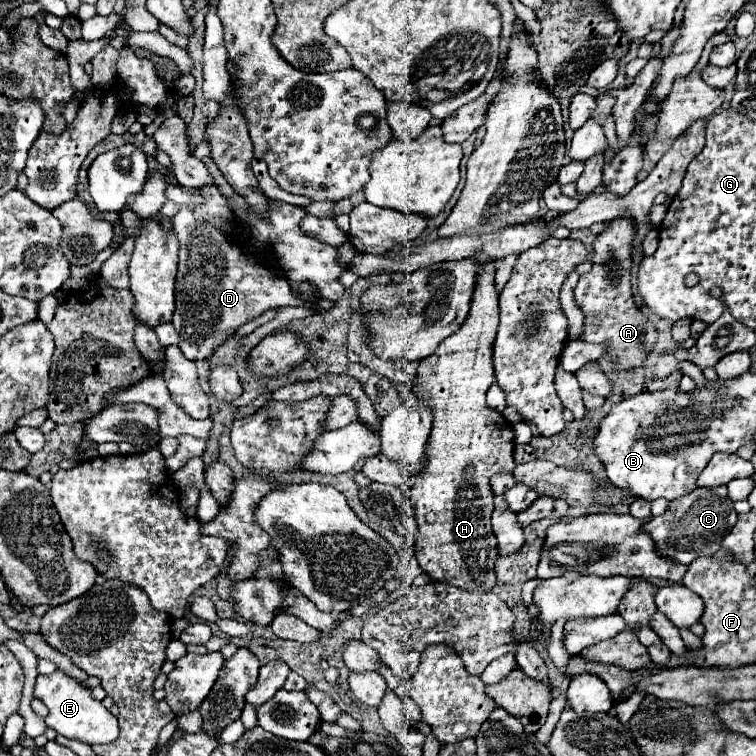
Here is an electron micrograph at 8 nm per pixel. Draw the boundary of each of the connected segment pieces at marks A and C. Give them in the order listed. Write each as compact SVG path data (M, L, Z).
M616 217L608 223L608 231L600 233L594 243L592 253L592 271L582 275L574 291L576 303L586 315L584 321L584 341L588 343L608 343L610 355L616 359L618 369L630 369L642 365L642 359L654 349L656 329L638 313L638 307L632 299L630 283L630 255L632 255L632 233L634 223L626 217Z
M716 487L716 489L694 489L692 493L670 501L668 509L664 515L652 517L646 525L644 531L650 533L654 539L658 551L666 557L672 557L678 563L690 563L692 559L700 557L702 553L716 553L722 545L722 539L726 533L736 523L736 511L734 505L726 493L726 487Z

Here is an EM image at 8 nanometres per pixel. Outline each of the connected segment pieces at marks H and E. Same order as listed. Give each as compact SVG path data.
M484 261L478 265L478 277L470 301L470 313L460 325L458 333L452 333L438 345L438 349L420 361L416 375L416 393L420 393L432 407L432 431L430 441L426 443L426 461L424 469L406 481L410 491L410 501L416 509L418 537L416 537L416 557L420 567L430 575L432 581L444 581L460 589L490 591L496 583L494 563L498 557L496 537L490 527L492 515L492 489L490 477L500 471L512 471L516 467L512 449L514 449L514 431L512 425L496 411L486 407L486 391L494 381L492 371L492 343L498 327L498 293L494 285L496 267L494 261Z
M54 671L50 675L38 675L36 677L36 689L34 697L38 697L46 707L46 725L56 729L56 733L76 739L88 747L92 745L108 745L118 739L118 721L116 717L100 703L90 697L88 689L82 689L72 677L68 677L62 671Z

